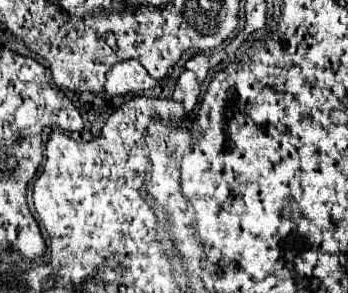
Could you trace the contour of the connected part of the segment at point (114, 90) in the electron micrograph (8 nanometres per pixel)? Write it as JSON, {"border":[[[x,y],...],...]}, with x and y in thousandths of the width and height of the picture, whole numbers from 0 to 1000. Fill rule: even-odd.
{"border":[[[385,201],[328,222],[305,256],[305,317],[310,331],[345,331],[368,317],[397,317],[448,297],[454,276],[425,256],[425,242]]]}

